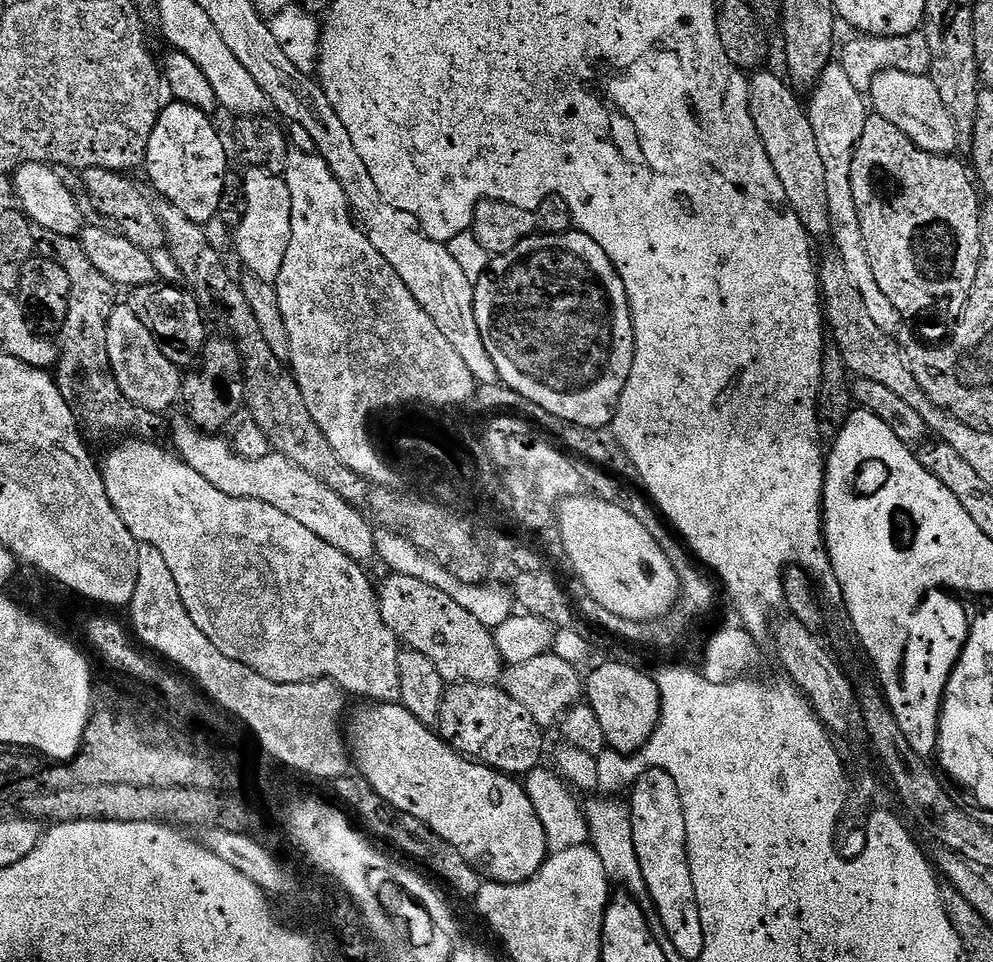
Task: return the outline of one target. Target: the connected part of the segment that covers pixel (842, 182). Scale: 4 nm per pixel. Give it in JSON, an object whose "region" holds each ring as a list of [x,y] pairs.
{"region":[[[839,62],[826,65],[811,92],[812,101],[807,101],[806,111],[810,126],[814,130],[814,142],[818,142],[818,154],[822,154],[826,185],[831,185],[831,188],[841,194],[851,193],[852,159],[870,115],[866,107],[865,93],[854,90],[854,82],[846,78],[846,70]]]}

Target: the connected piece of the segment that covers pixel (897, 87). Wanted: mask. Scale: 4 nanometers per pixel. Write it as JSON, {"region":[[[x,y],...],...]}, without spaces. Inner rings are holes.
{"region":[[[902,70],[880,72],[872,82],[870,104],[875,115],[886,118],[886,122],[894,122],[894,126],[898,126],[898,130],[902,130],[902,134],[906,134],[906,138],[913,140],[923,152],[952,154],[958,148],[952,116],[931,75],[906,74]]]}

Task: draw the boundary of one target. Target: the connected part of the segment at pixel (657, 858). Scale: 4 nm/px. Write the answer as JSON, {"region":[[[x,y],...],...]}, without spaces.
{"region":[[[647,767],[635,777],[630,789],[634,850],[642,866],[644,886],[652,895],[654,910],[665,930],[682,930],[684,922],[702,922],[702,918],[686,920],[686,916],[700,916],[694,894],[694,882],[688,865],[686,818],[678,786],[670,774],[661,768]]]}

